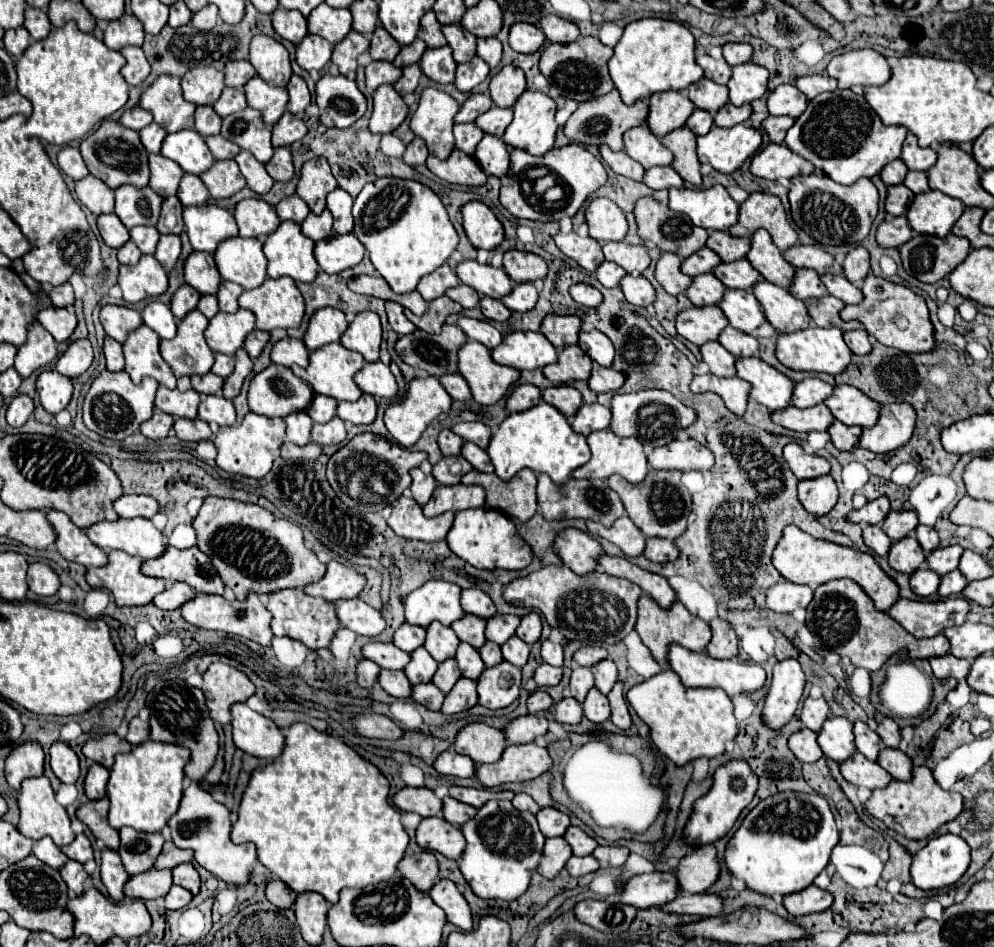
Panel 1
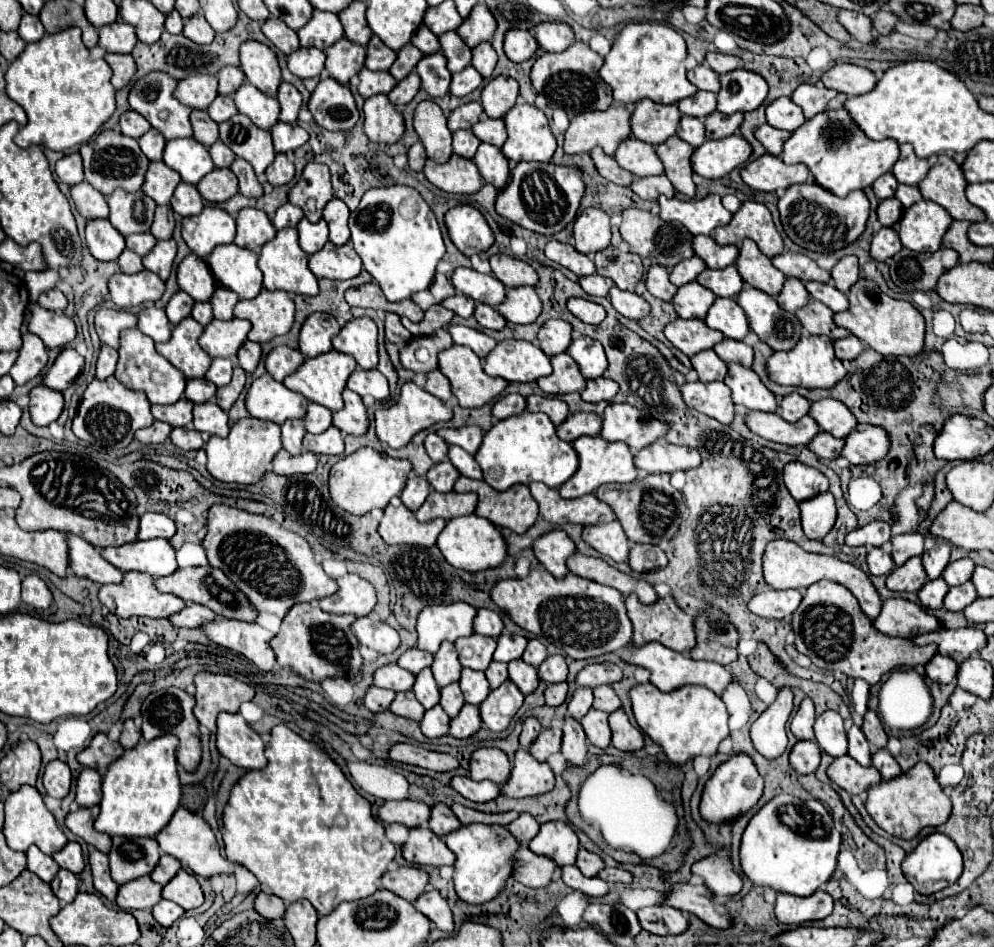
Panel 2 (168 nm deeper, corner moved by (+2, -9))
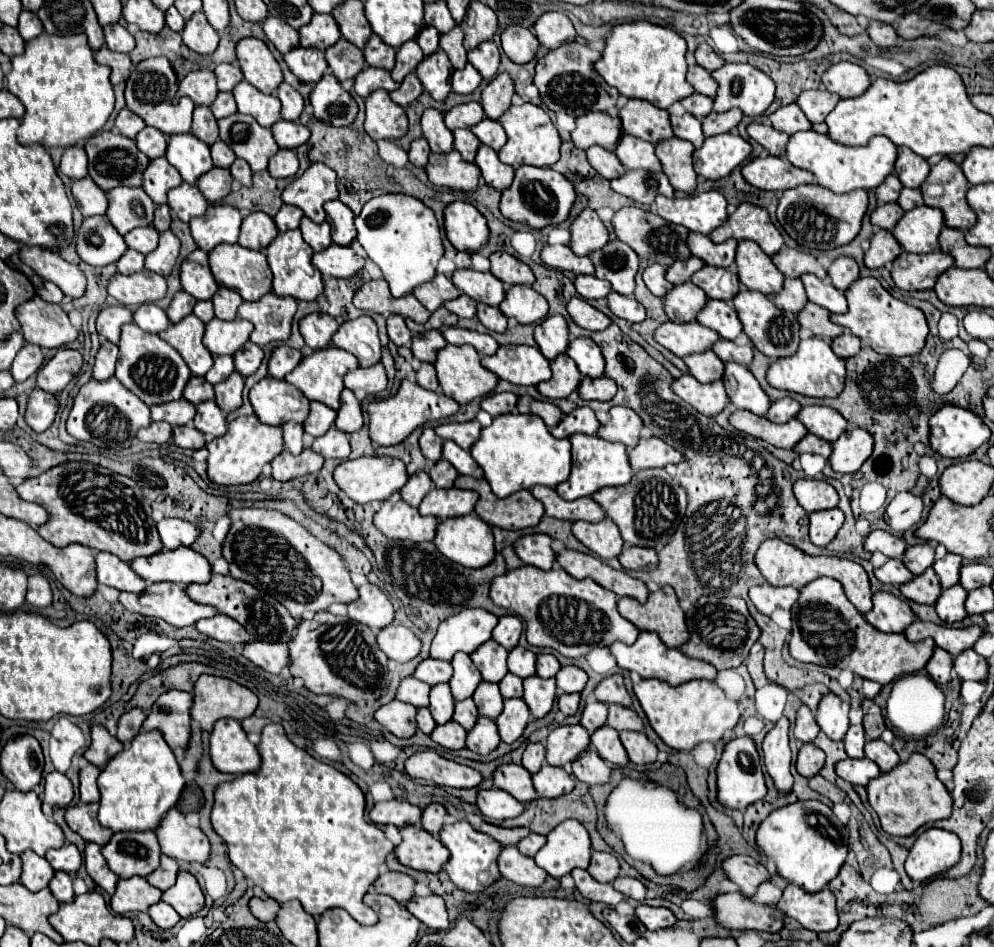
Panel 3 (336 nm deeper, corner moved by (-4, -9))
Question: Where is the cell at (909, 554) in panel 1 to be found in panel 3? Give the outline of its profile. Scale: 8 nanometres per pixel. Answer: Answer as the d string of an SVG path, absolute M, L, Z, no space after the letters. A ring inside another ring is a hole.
M929 567L923 575L901 585L901 593L909 601L923 603L923 605L935 605L939 595L941 595L941 583L939 583L939 577L935 575L933 567Z

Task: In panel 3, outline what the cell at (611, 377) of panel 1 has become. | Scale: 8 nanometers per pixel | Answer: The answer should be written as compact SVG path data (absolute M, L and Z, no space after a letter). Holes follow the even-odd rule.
M583 377L577 389L581 399L597 399L597 401L611 401L617 393L617 385L609 377Z

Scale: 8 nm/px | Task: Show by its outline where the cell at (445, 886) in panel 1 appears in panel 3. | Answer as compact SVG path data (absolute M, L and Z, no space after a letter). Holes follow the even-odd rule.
M427 895L427 897L413 897L405 903L407 911L415 915L421 923L425 923L433 931L443 931L449 927L449 917L445 909L445 901L439 895Z

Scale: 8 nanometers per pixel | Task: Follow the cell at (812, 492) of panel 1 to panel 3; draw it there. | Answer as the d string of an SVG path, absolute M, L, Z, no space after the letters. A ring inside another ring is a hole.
M837 507L827 511L817 511L817 513L811 513L809 519L811 519L811 525L809 525L811 543L817 547L827 547L843 525L843 511Z

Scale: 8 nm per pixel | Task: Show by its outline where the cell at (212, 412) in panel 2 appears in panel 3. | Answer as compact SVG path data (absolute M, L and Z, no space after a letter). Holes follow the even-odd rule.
M203 401L197 407L197 415L193 419L193 425L209 437L221 437L227 431L227 421L223 411L217 407L215 401Z

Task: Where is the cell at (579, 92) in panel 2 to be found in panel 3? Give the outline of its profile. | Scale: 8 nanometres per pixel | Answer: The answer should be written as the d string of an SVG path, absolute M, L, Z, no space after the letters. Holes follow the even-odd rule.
M565 43L559 49L549 51L543 59L537 61L535 67L535 85L541 93L541 101L555 113L565 111L567 115L581 117L589 111L611 111L615 107L615 99L609 91L609 85L603 81L599 73L595 73L595 61L601 57L599 51L589 49L583 43Z

